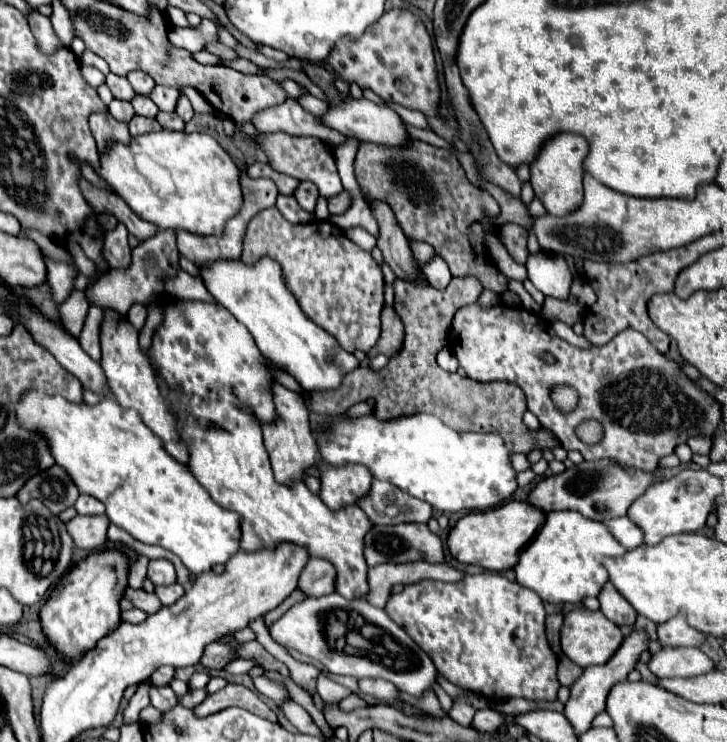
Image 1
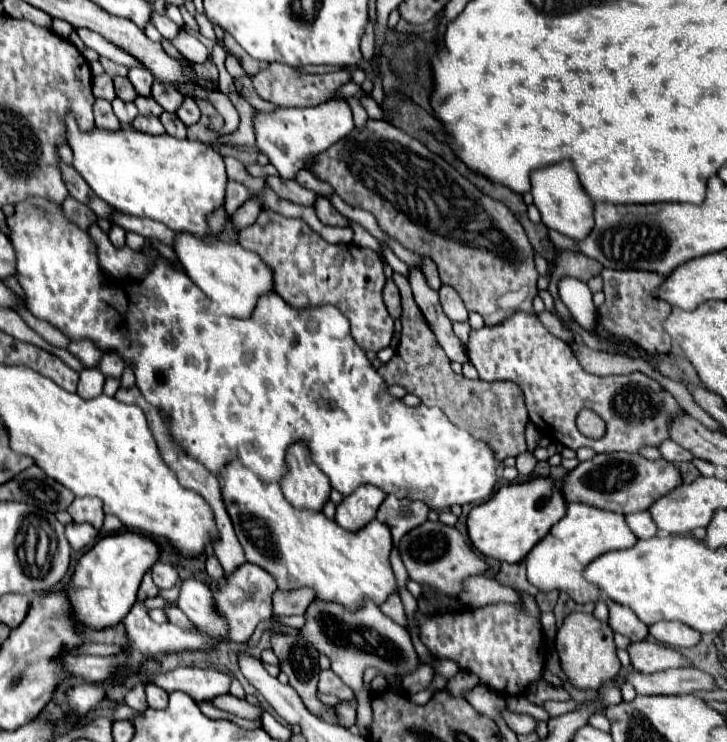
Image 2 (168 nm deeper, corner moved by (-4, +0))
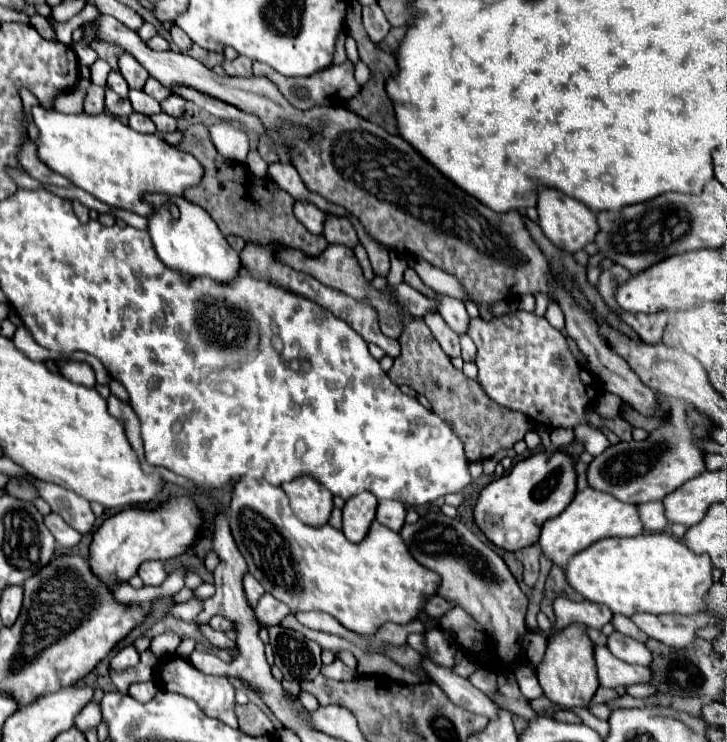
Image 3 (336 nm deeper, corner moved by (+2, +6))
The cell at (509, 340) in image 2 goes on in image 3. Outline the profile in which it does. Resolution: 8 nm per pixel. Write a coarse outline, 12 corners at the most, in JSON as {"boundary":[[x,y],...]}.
{"boundary":[[472,318],[478,382],[540,428],[590,426],[592,376],[546,318]]}

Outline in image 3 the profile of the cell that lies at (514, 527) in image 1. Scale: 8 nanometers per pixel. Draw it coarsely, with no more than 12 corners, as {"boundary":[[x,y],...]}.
{"boundary":[[562,452],[520,460],[478,496],[474,520],[502,550],[538,542],[574,498]]}

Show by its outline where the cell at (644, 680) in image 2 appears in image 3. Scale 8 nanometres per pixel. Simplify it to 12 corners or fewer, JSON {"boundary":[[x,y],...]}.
{"boundary":[[596,646],[600,686],[648,684],[652,670]]}

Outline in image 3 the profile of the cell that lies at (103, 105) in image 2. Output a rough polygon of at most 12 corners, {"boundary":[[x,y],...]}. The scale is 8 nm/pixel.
{"boundary":[[90,86],[84,112],[104,112],[104,88]]}

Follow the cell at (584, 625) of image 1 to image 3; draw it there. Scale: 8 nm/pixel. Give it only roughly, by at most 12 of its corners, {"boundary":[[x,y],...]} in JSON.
{"boundary":[[586,624],[548,640],[536,676],[558,706],[586,708],[598,690]]}

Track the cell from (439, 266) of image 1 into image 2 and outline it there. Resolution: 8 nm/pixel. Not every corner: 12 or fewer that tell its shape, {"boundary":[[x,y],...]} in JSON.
{"boundary":[[442,284],[440,304],[452,322],[466,322],[462,298],[452,286]]}

